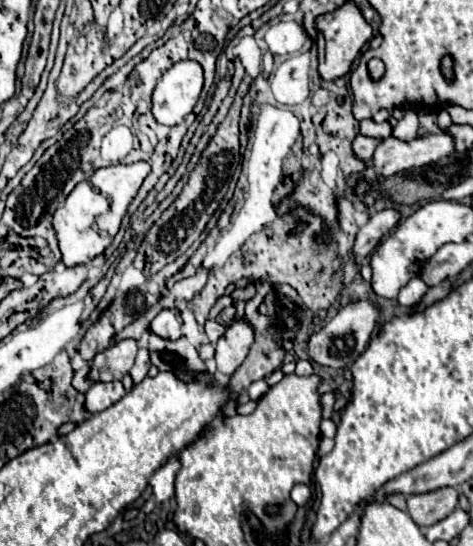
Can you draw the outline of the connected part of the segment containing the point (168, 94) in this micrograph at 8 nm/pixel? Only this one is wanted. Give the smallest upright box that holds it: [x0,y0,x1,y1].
[153,61,203,125]

